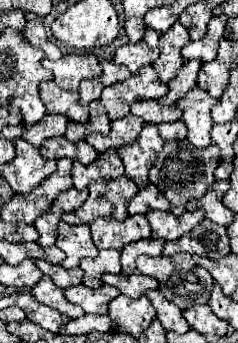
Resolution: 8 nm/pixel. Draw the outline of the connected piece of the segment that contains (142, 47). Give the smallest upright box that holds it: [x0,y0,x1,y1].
[114,28,160,75]

